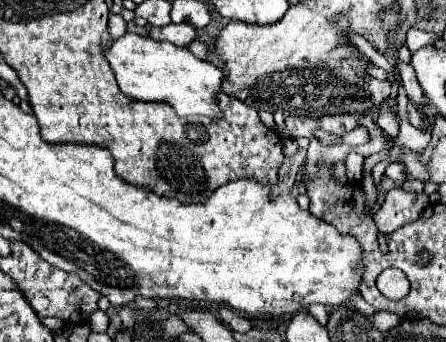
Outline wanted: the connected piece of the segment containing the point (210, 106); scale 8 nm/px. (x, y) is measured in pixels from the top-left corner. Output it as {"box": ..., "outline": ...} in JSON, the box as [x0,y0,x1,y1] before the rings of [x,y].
{"box":[106,33,224,117],"outline":[[[126,33],[112,43],[112,47],[106,51],[106,59],[116,75],[120,91],[126,97],[138,101],[164,101],[174,107],[178,117],[222,117],[216,101],[216,95],[224,81],[222,69],[194,57],[186,47],[178,47],[166,41],[154,41],[136,33]]]}

